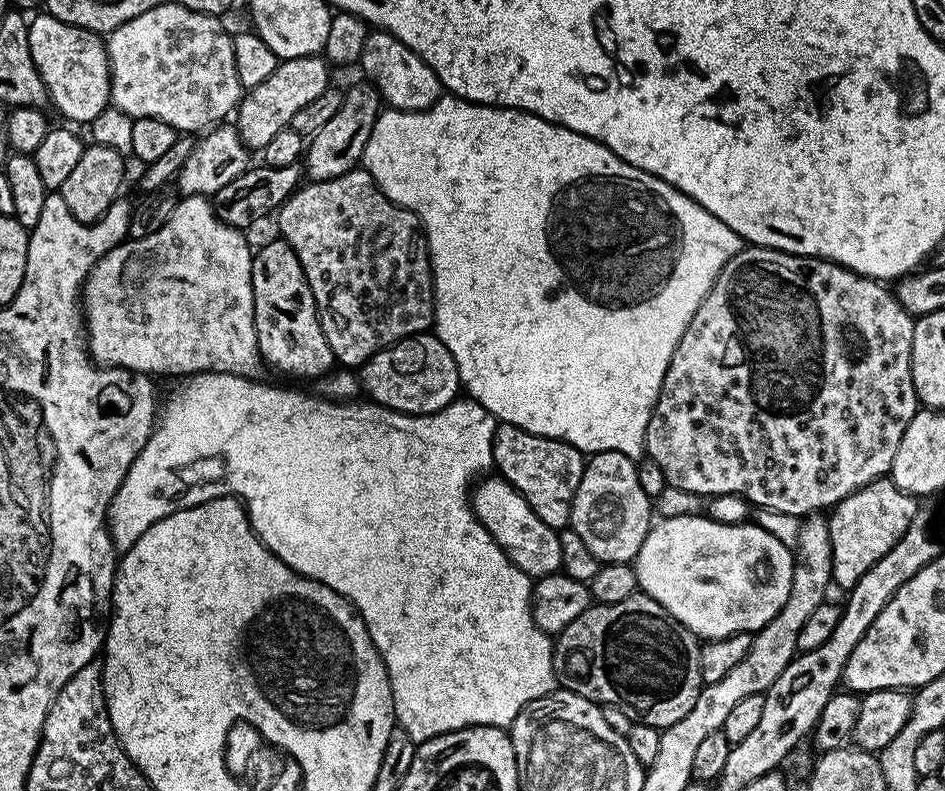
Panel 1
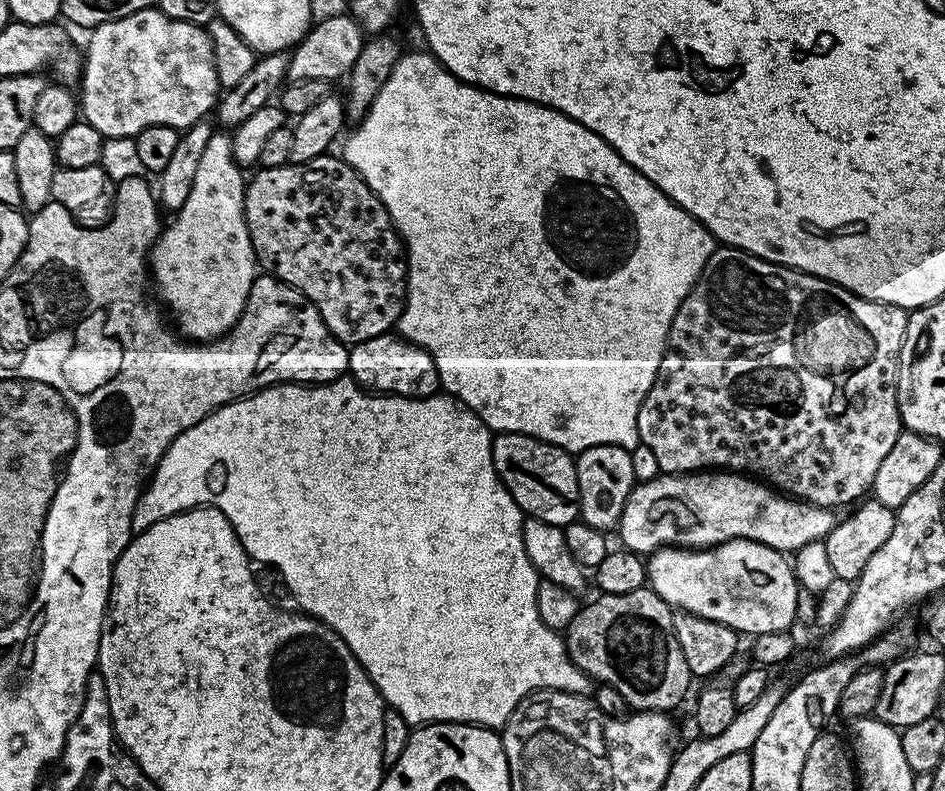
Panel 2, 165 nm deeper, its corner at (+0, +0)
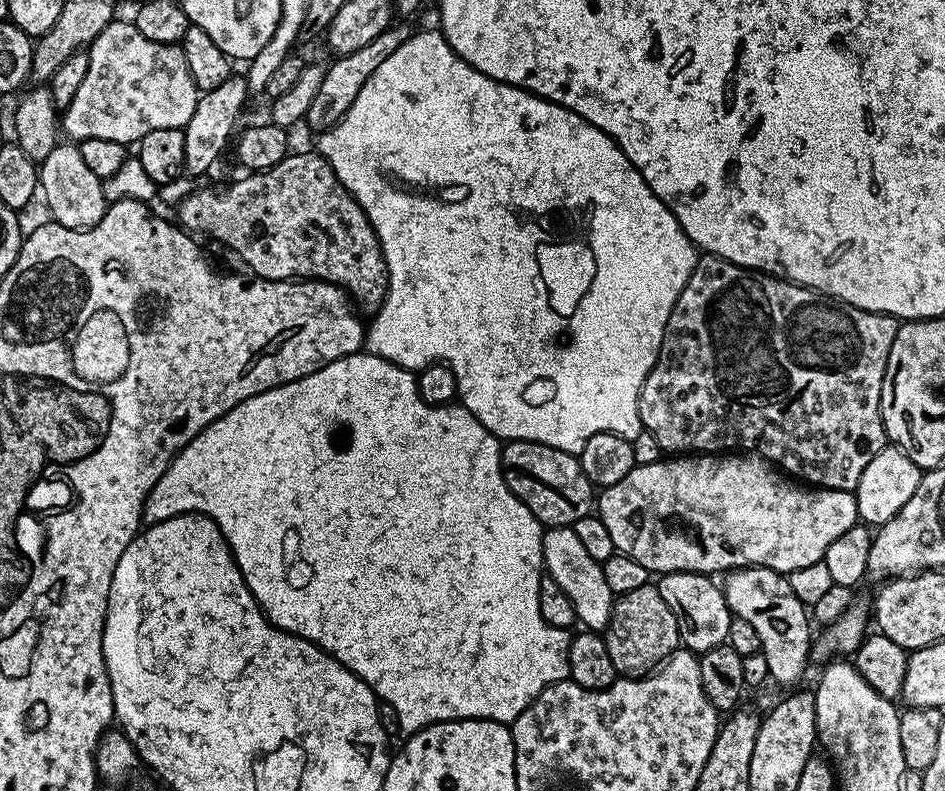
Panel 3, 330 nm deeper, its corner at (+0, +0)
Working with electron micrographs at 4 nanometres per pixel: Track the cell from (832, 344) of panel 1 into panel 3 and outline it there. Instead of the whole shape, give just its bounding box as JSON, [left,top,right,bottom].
[640,255,901,492]

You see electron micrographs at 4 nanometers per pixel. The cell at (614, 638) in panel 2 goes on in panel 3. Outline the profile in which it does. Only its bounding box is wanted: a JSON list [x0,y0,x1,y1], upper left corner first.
[602,582,681,678]

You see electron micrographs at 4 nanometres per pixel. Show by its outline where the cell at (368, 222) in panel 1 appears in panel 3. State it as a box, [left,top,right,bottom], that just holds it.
[175,152,388,314]

